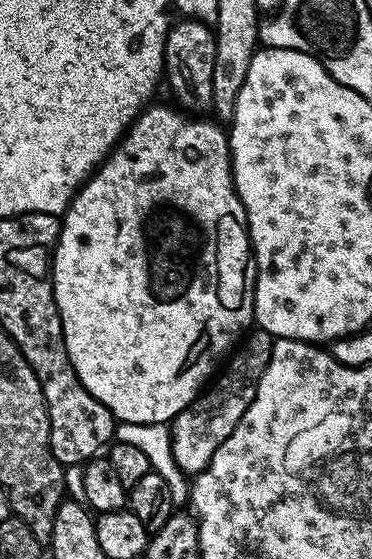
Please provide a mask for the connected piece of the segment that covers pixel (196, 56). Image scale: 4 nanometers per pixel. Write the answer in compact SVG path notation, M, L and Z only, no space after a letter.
M182 17L166 34L164 45L164 83L174 94L173 102L186 113L206 113L214 106L212 101L212 65L216 61L214 28L209 22Z

